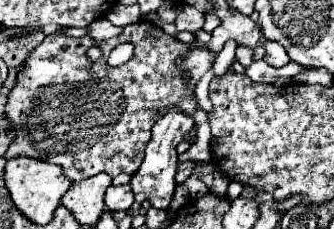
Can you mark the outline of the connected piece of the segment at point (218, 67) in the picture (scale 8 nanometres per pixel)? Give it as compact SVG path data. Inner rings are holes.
M225 42L223 50L219 52L215 64L213 64L213 70L215 70L215 76L223 74L235 60L235 48L237 48L237 42Z

